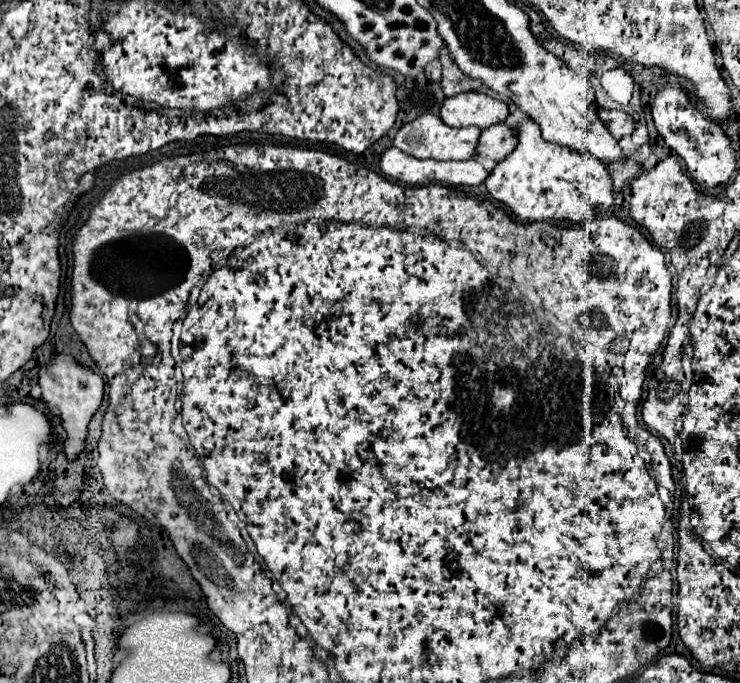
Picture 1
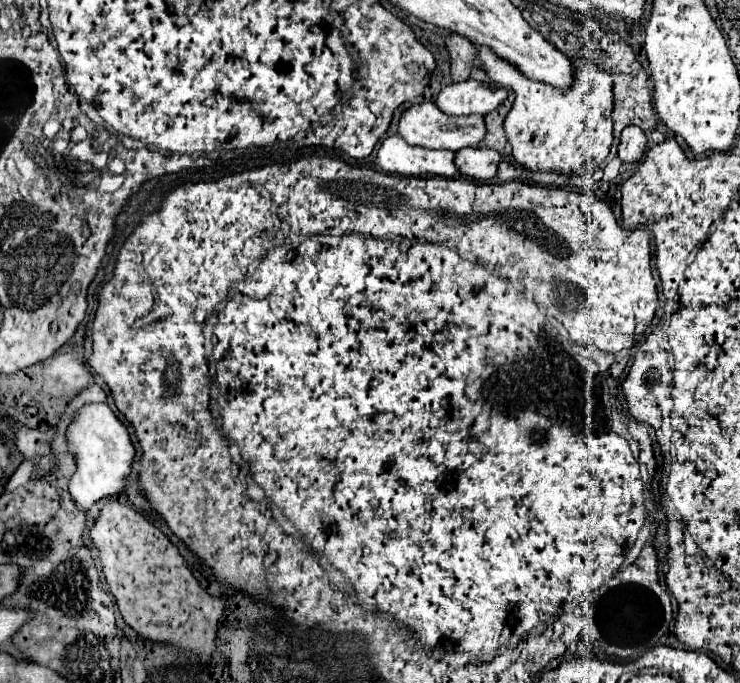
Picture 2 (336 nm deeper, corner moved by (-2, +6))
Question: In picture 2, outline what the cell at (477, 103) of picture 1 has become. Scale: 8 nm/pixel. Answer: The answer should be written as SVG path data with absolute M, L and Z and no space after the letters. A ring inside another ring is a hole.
M468 79L462 83L446 85L438 97L436 105L446 115L488 115L506 99L506 89L496 85L484 85L480 81Z

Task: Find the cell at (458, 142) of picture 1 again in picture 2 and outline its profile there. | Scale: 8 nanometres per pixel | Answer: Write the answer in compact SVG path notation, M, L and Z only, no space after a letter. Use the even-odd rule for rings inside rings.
M418 103L408 107L398 125L398 133L410 143L410 145L420 145L426 149L447 149L453 152L466 147L476 147L484 135L486 135L486 125L482 115L468 115L468 117L450 117L442 113L436 103Z

